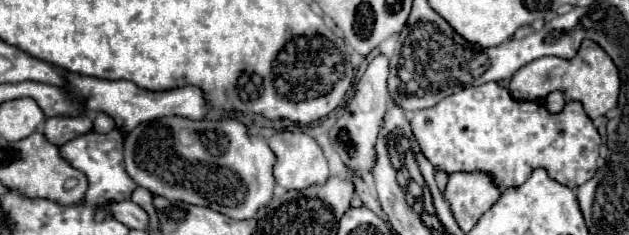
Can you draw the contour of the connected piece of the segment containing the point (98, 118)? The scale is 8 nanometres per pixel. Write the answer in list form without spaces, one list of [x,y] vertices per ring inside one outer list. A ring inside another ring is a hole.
[[[105,113],[95,115],[95,121],[93,121],[93,131],[95,133],[109,133],[113,127],[115,127],[115,123],[109,115],[105,115]]]

